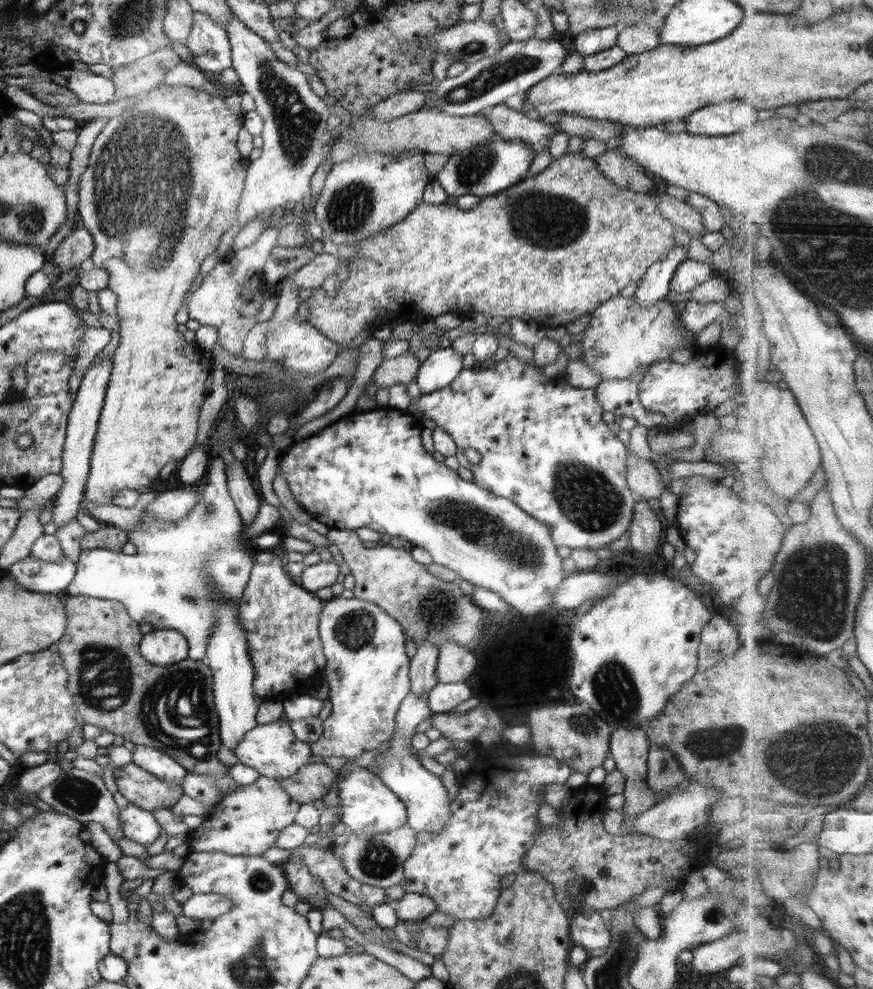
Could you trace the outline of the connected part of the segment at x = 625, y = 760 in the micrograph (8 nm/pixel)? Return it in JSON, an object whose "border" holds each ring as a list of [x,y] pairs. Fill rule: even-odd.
{"border":[[[639,726],[614,729],[609,740],[609,755],[615,760],[616,769],[626,776],[625,790],[623,791],[625,804],[623,806],[624,819],[630,815],[638,815],[656,804],[656,794],[646,783],[647,756],[650,745],[644,730]]]}

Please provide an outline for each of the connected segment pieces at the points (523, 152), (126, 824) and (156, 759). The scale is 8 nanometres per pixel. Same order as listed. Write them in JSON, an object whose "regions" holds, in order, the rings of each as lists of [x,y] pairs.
{"regions":[[[[497,136],[486,143],[470,147],[467,151],[450,155],[448,163],[435,175],[434,180],[451,197],[458,198],[466,194],[480,198],[490,197],[527,179],[534,157],[532,145],[524,141],[506,140]]],[[[132,803],[119,809],[118,822],[125,837],[148,846],[158,840],[162,829],[153,811],[147,811]]],[[[138,744],[132,749],[132,756],[134,764],[138,764],[140,768],[158,776],[159,780],[166,785],[177,785],[178,787],[183,785],[184,776],[187,774],[186,768],[165,752]]]]}

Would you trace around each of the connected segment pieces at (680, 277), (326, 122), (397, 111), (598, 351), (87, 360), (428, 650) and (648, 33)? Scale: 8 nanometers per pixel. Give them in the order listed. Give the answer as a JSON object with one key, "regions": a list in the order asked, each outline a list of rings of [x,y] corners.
{"regions":[[[[687,258],[676,268],[674,278],[670,282],[670,290],[676,291],[678,295],[688,295],[696,286],[710,280],[714,274],[715,270],[706,263]]],[[[230,13],[230,21],[224,27],[231,44],[232,68],[238,74],[240,84],[243,86],[242,92],[247,92],[254,98],[255,111],[264,119],[264,128],[261,132],[262,154],[247,166],[245,186],[235,209],[236,221],[233,227],[243,229],[256,216],[271,215],[276,208],[284,208],[286,211],[300,209],[302,199],[311,194],[312,176],[327,159],[330,151],[328,139],[334,122],[330,108],[322,101],[322,97],[312,90],[304,71],[280,61],[276,57],[276,51],[270,47],[270,43],[248,28],[234,13]]],[[[406,89],[404,92],[385,98],[371,108],[370,115],[380,121],[390,121],[410,112],[419,111],[426,101],[425,89]]],[[[616,295],[604,302],[593,314],[592,320],[582,331],[578,359],[598,371],[604,379],[628,379],[636,374],[636,368],[650,366],[660,360],[670,360],[673,350],[694,350],[695,339],[686,345],[686,330],[676,306],[668,299],[643,308],[638,299]]],[[[84,327],[82,337],[76,341],[76,360],[72,376],[69,380],[70,395],[72,400],[76,398],[78,387],[82,382],[82,374],[92,364],[94,358],[102,352],[102,349],[111,340],[111,331],[104,327]]],[[[424,641],[417,646],[417,652],[410,662],[411,693],[417,696],[427,696],[434,686],[439,684],[437,676],[437,661],[439,648],[430,641]]],[[[646,24],[622,28],[617,38],[617,45],[626,52],[626,55],[642,54],[642,52],[654,50],[660,43],[659,33]]]]}

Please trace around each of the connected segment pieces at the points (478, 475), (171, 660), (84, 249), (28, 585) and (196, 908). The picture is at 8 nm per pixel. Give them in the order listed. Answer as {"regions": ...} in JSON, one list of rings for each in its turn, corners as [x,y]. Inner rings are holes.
{"regions":[[[[508,355],[506,358],[496,361],[494,367],[489,369],[481,369],[479,367],[464,368],[461,370],[456,380],[452,384],[432,392],[430,394],[421,393],[418,402],[409,408],[409,411],[422,411],[430,420],[434,420],[437,426],[445,430],[454,440],[459,448],[459,452],[455,455],[459,460],[459,464],[468,468],[473,472],[474,484],[480,488],[486,489],[488,492],[493,492],[496,496],[502,496],[508,500],[513,500],[524,512],[528,512],[530,516],[534,516],[536,520],[540,520],[542,524],[546,524],[550,528],[552,534],[552,542],[556,546],[568,546],[571,550],[574,548],[606,548],[610,542],[618,540],[632,521],[634,515],[634,500],[633,491],[627,483],[626,478],[626,464],[627,446],[624,445],[614,432],[608,427],[608,424],[602,419],[602,405],[596,401],[596,391],[594,388],[576,388],[570,383],[566,382],[566,378],[562,374],[555,377],[546,377],[538,367],[534,364],[524,363],[514,355]],[[472,448],[482,457],[478,464],[471,463],[462,453],[463,449]]],[[[153,629],[139,643],[140,655],[157,667],[177,664],[189,658],[186,637],[175,630]]],[[[77,224],[72,234],[64,238],[54,253],[52,263],[56,263],[61,270],[69,270],[78,267],[81,262],[90,258],[94,250],[92,234],[86,228]]],[[[62,554],[60,562],[46,562],[30,555],[14,563],[7,574],[30,592],[51,595],[66,592],[76,571],[76,562],[72,562],[66,554]]],[[[193,893],[186,901],[182,901],[182,914],[190,918],[202,920],[203,918],[215,919],[230,911],[232,900],[214,893]]]]}

